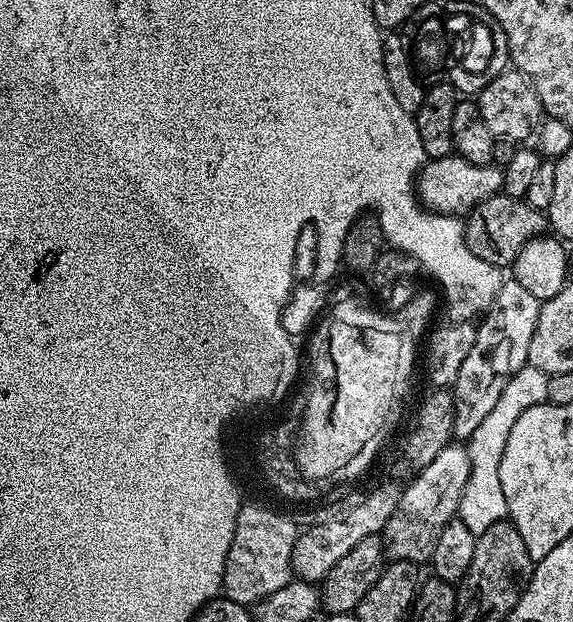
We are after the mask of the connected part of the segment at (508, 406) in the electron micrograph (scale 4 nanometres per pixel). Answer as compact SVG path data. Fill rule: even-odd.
M526 365L519 369L519 373L515 373L511 381L507 381L503 393L499 393L499 401L495 401L491 413L487 413L487 418L467 441L471 473L467 477L467 489L463 489L463 497L459 501L457 515L475 536L487 533L491 525L506 522L509 510L507 497L503 497L503 485L499 481L499 461L507 445L507 433L511 433L511 425L515 425L515 421L519 421L519 417L522 413L527 413L527 409L546 402L548 380L549 376L534 367Z

